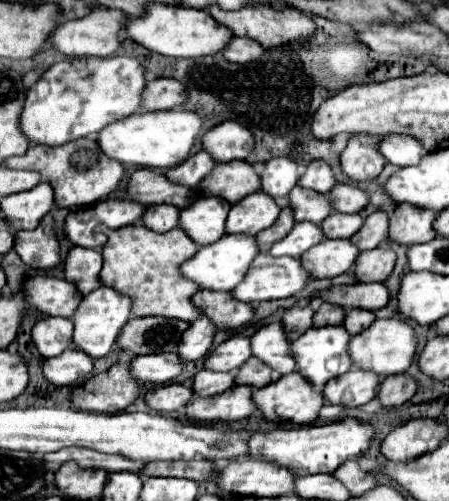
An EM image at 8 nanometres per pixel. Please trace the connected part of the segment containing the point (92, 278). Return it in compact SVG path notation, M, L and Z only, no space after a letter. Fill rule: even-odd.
M81 246L71 248L65 260L65 278L71 280L81 294L89 294L101 286L99 272L101 272L103 256L99 250L87 250Z

